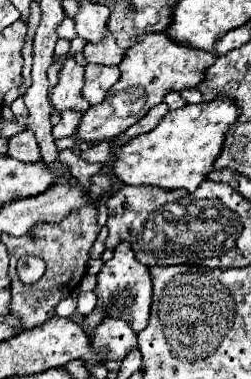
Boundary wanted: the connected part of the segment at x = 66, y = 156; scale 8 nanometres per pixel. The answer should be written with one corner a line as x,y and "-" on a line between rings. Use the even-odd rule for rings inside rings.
65,149
65,151
61,151
61,159
67,161
67,167
71,169
73,177
77,179
77,183
79,183
83,189
89,189
91,177
103,169
103,165
91,165
91,163
87,163
87,161
83,161
83,159
79,157
79,151
75,151
75,149

